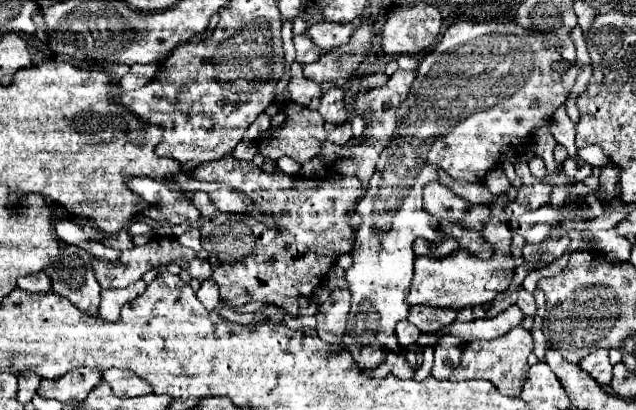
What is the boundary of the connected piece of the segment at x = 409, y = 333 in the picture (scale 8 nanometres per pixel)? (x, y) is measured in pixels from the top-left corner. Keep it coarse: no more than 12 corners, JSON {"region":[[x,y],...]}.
{"region":[[410,321],[396,325],[396,337],[402,347],[410,347],[420,331]]}

